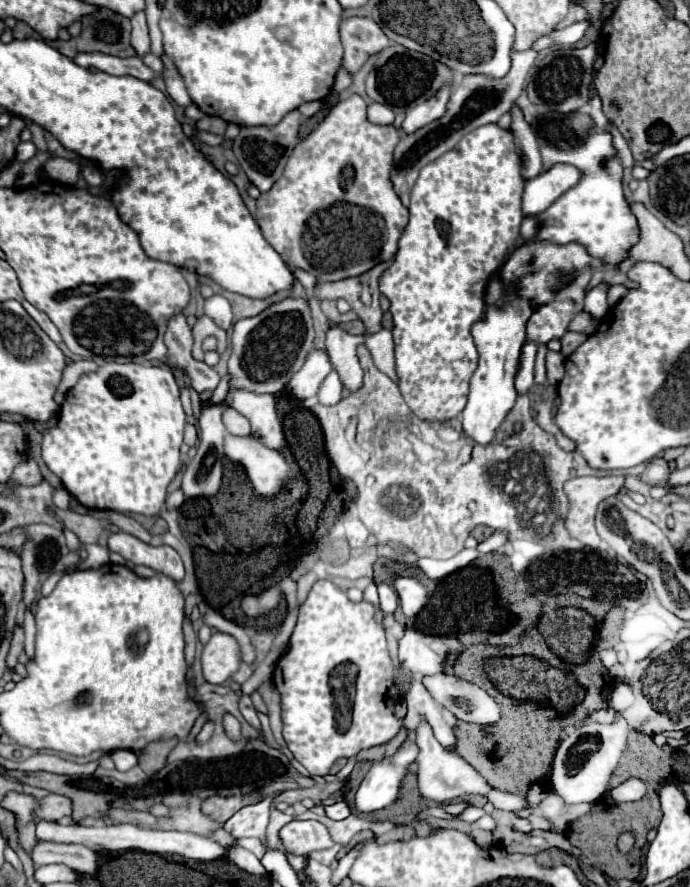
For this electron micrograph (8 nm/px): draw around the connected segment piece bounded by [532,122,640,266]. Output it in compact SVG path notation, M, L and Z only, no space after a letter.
M608 122L604 130L592 126L586 138L576 147L564 150L547 144L540 148L542 170L552 168L554 164L570 164L580 170L580 180L548 210L536 216L538 232L532 238L552 244L578 242L598 264L604 266L620 266L628 258L630 248L640 238L636 216L630 210L630 200L624 196L624 168L612 144L612 130L614 124Z

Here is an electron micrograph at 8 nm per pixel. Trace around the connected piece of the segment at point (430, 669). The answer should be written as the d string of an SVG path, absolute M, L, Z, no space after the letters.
M406 630L400 638L402 668L416 676L432 676L444 670L444 660L426 644L426 636L416 630Z

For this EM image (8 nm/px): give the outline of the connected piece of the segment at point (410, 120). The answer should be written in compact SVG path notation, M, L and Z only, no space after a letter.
M446 84L444 88L440 88L440 92L436 92L436 96L428 98L424 104L416 106L414 110L410 110L406 114L406 120L402 124L402 130L406 134L412 134L418 128L422 128L422 126L438 120L440 116L444 116L446 106L448 106L448 100L450 100L450 94L452 94L452 88L454 88L452 84Z

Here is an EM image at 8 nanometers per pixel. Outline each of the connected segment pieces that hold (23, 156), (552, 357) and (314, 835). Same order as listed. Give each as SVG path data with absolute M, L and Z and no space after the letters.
M20 142L20 144L18 144L18 154L16 154L18 162L30 160L34 154L36 154L36 146L34 146L32 142Z
M552 350L548 352L546 370L548 370L548 382L556 386L564 376L564 356L562 356L562 352L552 352Z
M292 820L280 830L280 838L284 842L286 852L300 856L332 846L326 826L316 820Z

